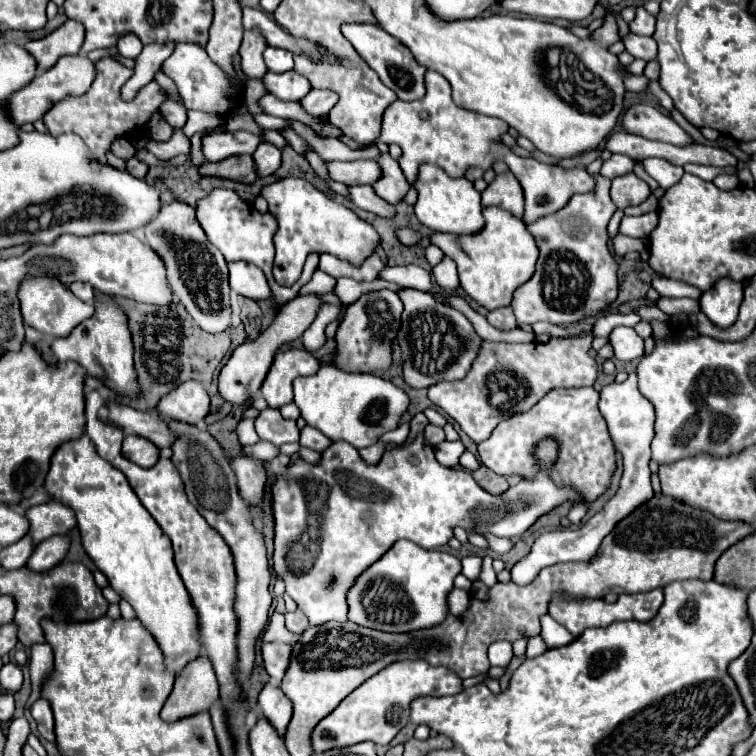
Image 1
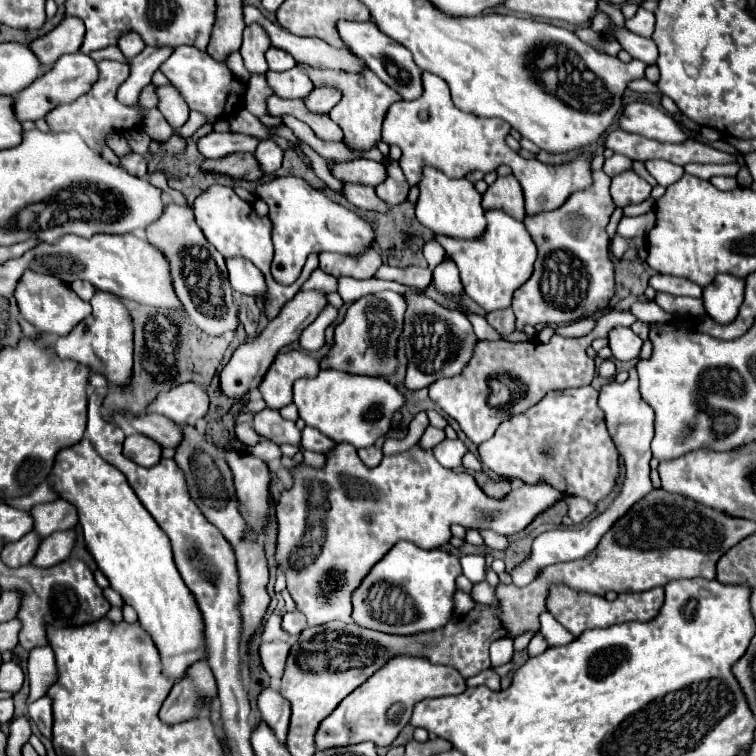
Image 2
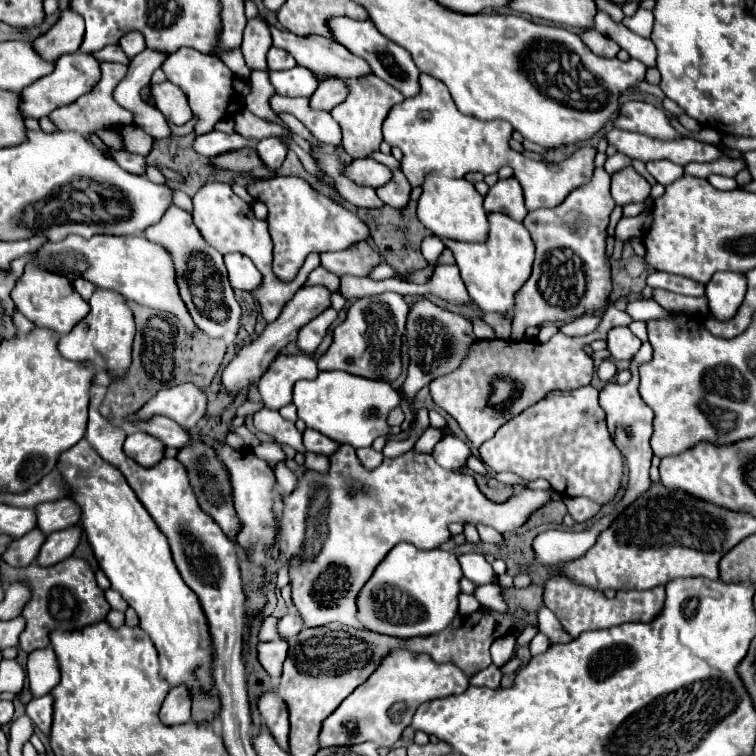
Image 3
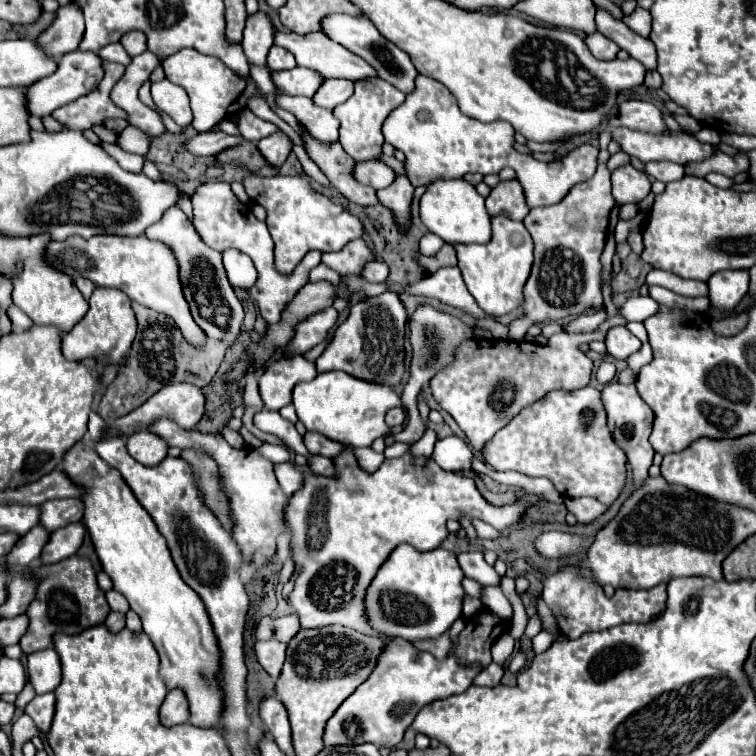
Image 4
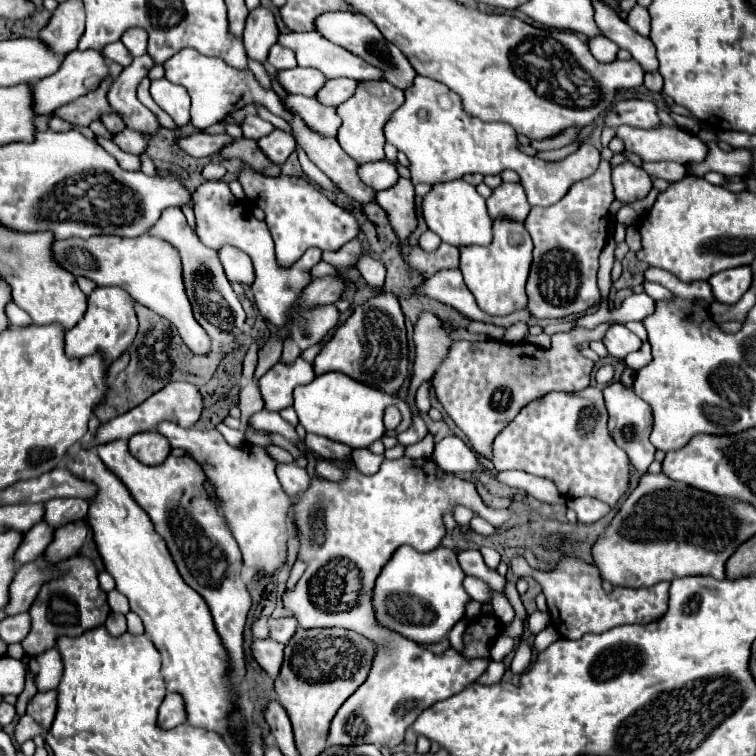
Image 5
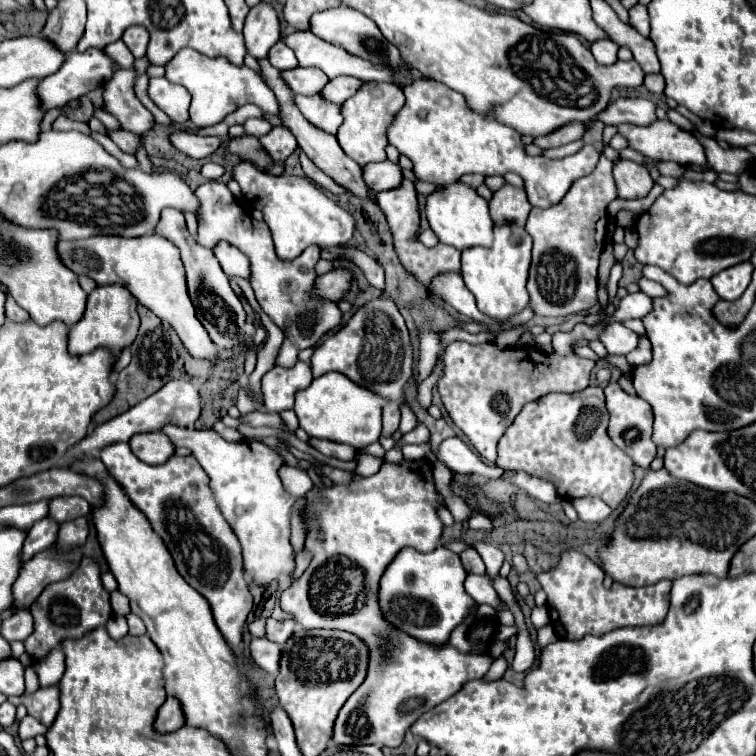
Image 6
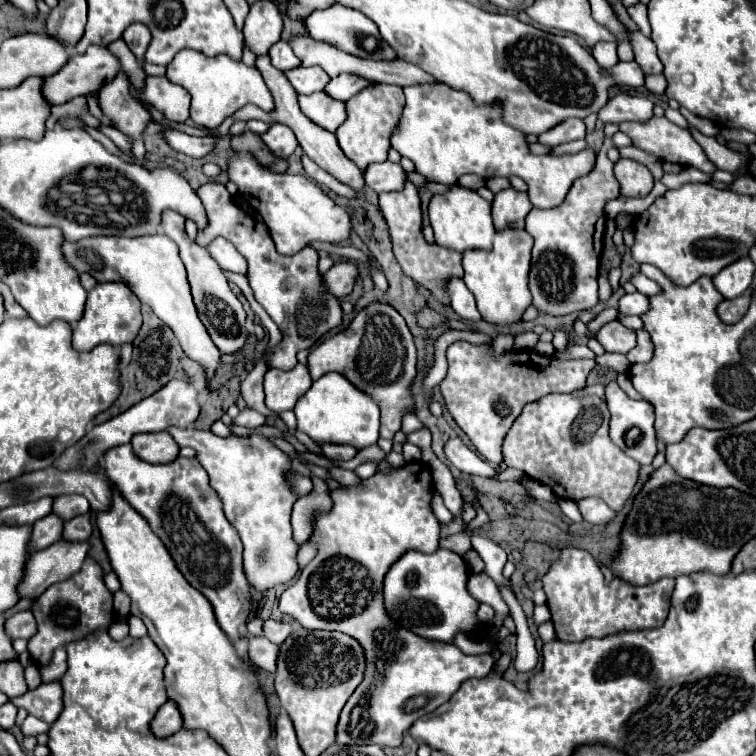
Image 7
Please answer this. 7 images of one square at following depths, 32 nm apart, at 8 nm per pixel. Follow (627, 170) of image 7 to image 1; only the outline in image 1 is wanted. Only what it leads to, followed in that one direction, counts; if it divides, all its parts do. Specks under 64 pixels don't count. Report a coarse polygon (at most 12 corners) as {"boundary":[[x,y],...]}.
{"boundary":[[636,174],[612,180],[612,202],[624,210],[650,196]]}

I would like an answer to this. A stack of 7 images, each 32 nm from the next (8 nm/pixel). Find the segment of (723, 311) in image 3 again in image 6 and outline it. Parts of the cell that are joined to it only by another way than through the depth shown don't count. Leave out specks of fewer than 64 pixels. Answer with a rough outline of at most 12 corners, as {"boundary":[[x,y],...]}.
{"boundary":[[752,262],[736,264],[710,282],[722,300],[732,302],[748,288]]}

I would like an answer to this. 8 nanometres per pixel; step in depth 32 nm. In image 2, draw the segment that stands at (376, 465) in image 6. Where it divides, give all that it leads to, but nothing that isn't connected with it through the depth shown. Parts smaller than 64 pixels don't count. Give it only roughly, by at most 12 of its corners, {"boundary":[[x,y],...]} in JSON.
{"boundary":[[358,450],[358,456],[368,468],[380,464],[382,450]]}

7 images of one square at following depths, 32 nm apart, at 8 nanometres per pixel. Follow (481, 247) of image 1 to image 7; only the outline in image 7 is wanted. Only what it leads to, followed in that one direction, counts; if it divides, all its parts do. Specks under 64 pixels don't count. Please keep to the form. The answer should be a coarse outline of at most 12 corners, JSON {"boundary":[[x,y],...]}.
{"boundary":[[496,232],[492,252],[464,252],[464,284],[482,318],[522,320],[532,304],[532,236]]}

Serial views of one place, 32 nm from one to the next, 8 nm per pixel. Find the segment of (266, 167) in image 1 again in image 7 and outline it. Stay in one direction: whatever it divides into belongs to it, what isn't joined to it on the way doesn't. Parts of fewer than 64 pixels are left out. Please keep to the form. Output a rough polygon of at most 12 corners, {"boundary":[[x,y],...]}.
{"boundary":[[272,124],[262,140],[276,156],[288,158],[298,146],[294,132]]}

